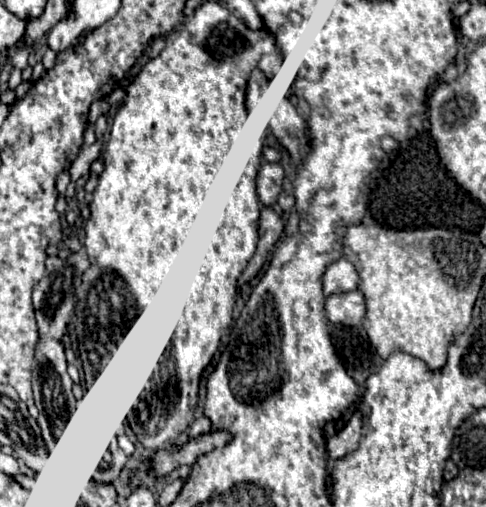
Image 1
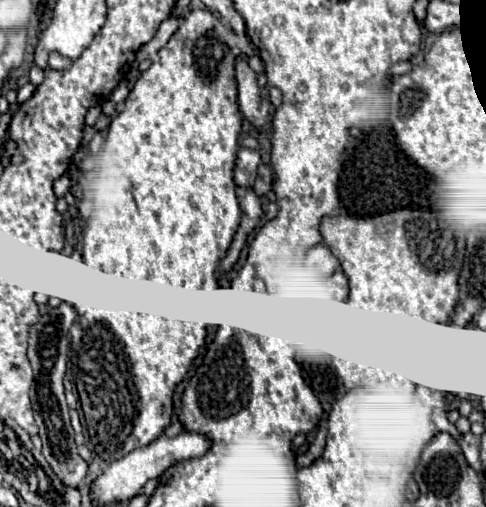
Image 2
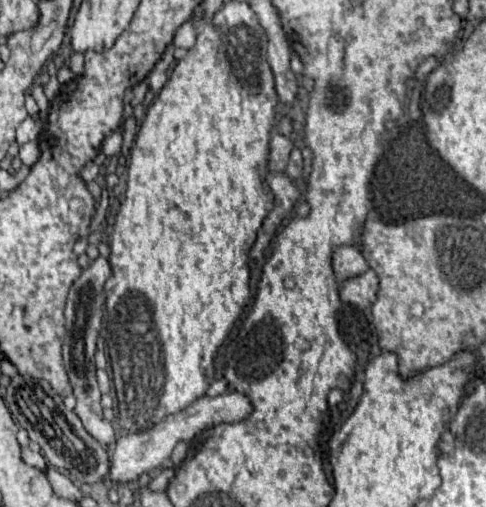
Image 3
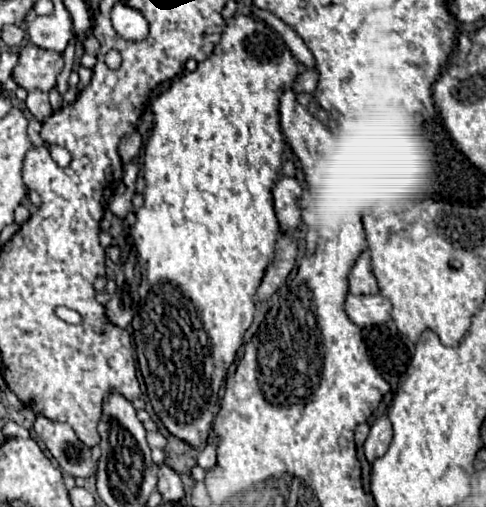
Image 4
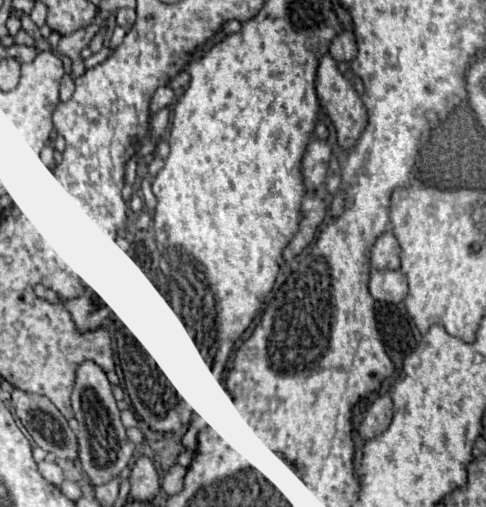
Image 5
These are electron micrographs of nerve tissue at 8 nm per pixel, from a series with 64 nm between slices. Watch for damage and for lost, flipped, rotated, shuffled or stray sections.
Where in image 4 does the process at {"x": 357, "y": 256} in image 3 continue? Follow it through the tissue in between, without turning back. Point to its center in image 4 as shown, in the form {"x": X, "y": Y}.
{"x": 361, "y": 282}

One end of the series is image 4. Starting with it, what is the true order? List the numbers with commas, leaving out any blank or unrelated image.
4, 5, 1, 2, 3

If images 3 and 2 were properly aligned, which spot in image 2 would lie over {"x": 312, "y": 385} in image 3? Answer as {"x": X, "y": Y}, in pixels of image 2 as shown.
{"x": 277, "y": 423}

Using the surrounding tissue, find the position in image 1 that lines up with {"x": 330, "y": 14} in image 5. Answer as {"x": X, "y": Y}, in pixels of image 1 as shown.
{"x": 258, "y": 36}

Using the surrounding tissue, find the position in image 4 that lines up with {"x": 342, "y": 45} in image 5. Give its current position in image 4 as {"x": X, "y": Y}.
{"x": 300, "y": 78}

